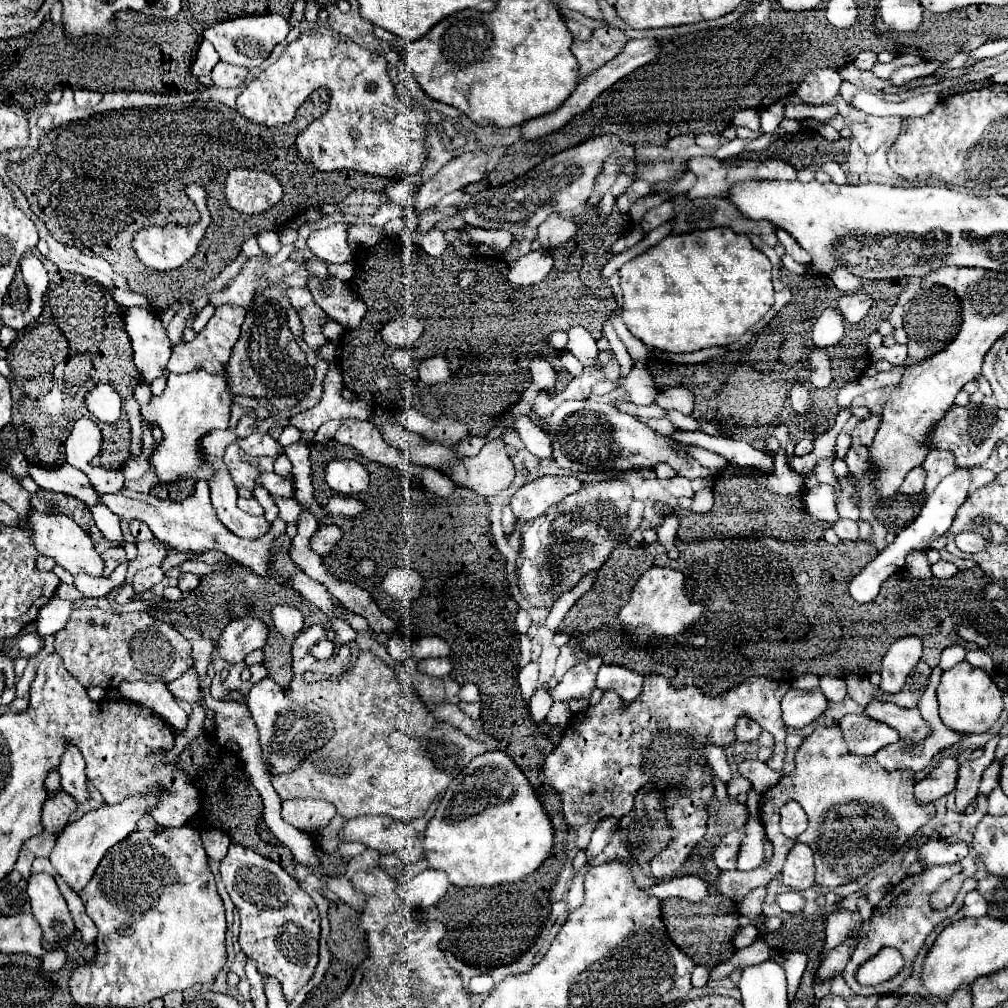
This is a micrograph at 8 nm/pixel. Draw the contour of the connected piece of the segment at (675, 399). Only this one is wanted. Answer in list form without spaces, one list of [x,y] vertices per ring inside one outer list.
[[[669,388],[669,392],[659,392],[655,404],[663,410],[679,410],[683,414],[693,412],[693,394],[687,388]]]

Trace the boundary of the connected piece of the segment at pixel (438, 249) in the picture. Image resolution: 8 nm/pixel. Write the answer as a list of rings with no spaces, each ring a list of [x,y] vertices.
[[[431,228],[427,234],[421,234],[419,230],[413,230],[407,236],[413,236],[413,240],[433,258],[439,258],[445,252],[445,248],[447,248],[443,232],[437,230],[437,228]]]

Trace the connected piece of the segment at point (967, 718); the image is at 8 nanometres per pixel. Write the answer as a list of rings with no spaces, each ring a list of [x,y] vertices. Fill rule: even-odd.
[[[959,662],[951,670],[943,672],[941,684],[937,688],[937,700],[939,700],[939,716],[943,724],[963,734],[989,732],[997,724],[999,714],[1003,710],[1001,690],[995,686],[991,676],[967,662]]]

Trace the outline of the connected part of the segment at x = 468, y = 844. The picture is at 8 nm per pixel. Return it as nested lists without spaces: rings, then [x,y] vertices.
[[[485,752],[471,760],[467,768],[455,776],[437,804],[435,816],[423,834],[425,860],[431,870],[443,870],[449,882],[459,888],[493,888],[513,884],[533,874],[549,856],[553,846],[551,822],[537,800],[535,790],[505,752]]]

